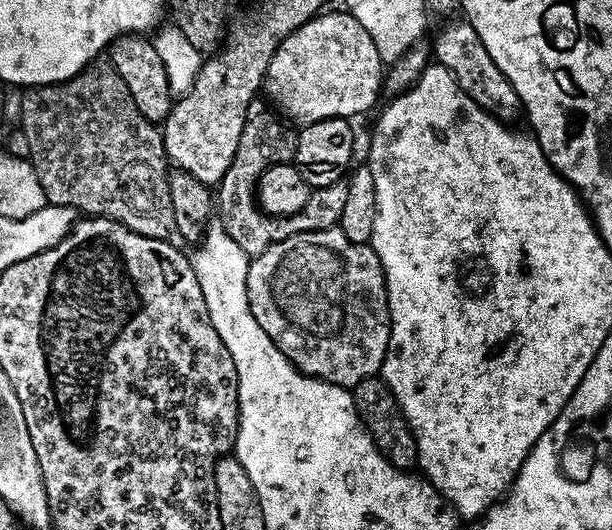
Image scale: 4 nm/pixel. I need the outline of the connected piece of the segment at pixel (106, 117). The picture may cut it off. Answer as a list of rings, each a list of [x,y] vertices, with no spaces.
[[[100,57],[82,67],[72,79],[66,79],[60,83],[50,83],[44,87],[28,87],[22,92],[23,100],[19,103],[19,123],[21,133],[27,142],[27,155],[30,163],[39,178],[41,189],[48,204],[53,206],[75,207],[79,213],[87,217],[106,217],[115,219],[121,225],[125,225],[133,233],[144,235],[150,239],[170,240],[175,230],[173,221],[173,201],[169,201],[169,160],[167,151],[163,147],[163,133],[156,124],[150,123],[137,109],[133,101],[133,93],[129,93],[129,85],[121,81],[121,73],[111,64],[110,58]]]

